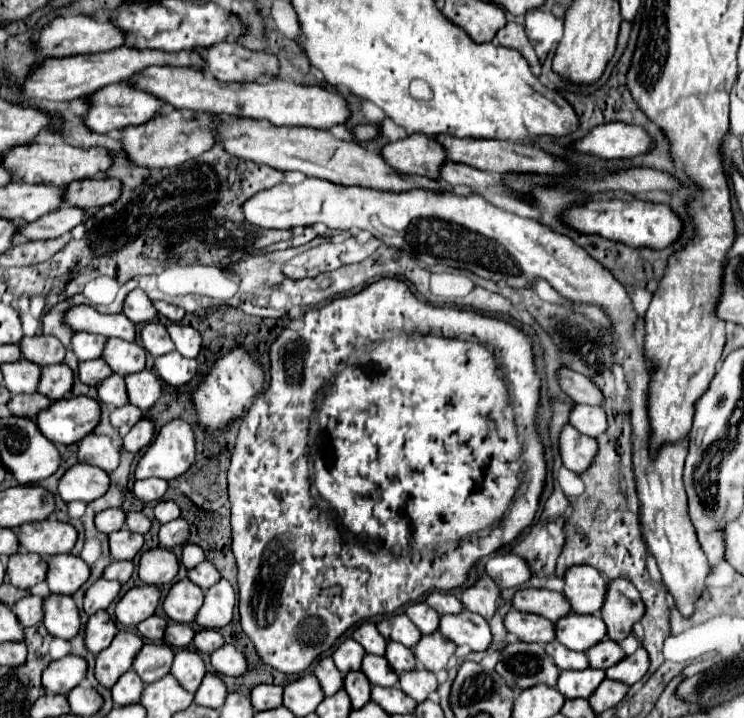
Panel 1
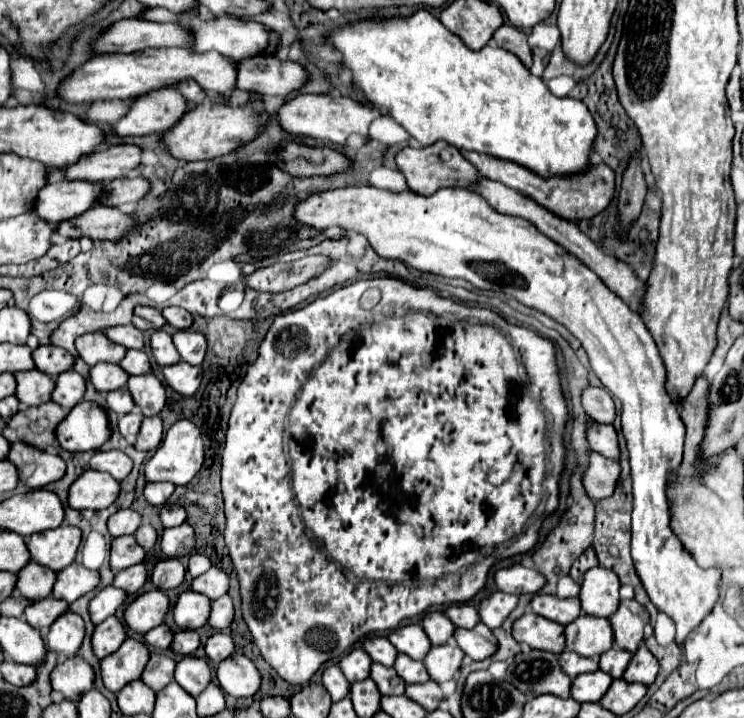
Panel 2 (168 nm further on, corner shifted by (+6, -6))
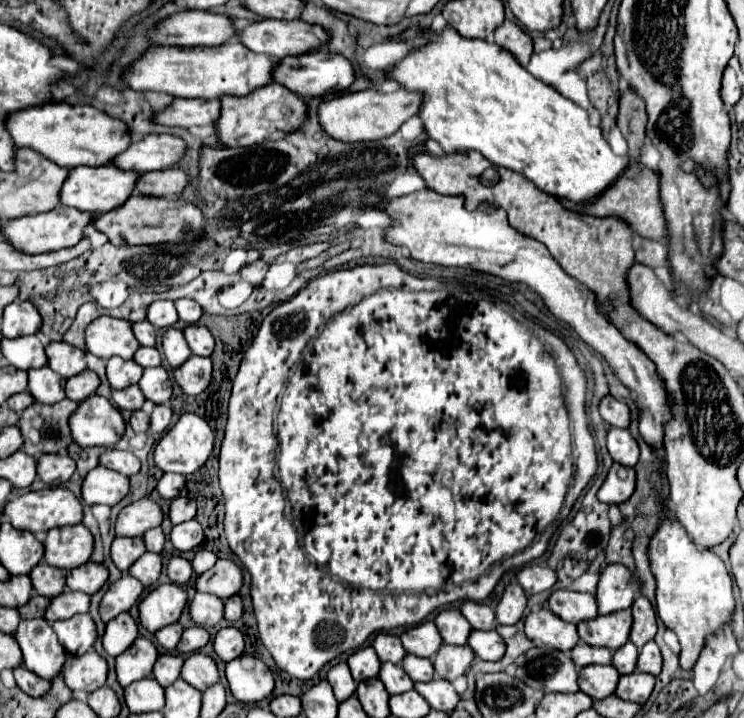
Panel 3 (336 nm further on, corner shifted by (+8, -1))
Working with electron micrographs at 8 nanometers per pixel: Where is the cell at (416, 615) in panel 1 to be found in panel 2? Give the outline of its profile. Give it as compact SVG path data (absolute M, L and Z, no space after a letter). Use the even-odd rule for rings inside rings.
M429 613L423 619L423 629L429 635L433 645L445 645L453 637L457 627L451 623L451 619L447 619L447 615L443 615L443 613Z

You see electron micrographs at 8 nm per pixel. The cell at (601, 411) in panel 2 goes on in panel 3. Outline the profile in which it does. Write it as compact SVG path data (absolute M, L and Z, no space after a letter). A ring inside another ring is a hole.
M605 396L599 402L599 414L611 426L617 426L617 428L627 428L629 426L629 408L627 408L627 404L615 400L613 396Z

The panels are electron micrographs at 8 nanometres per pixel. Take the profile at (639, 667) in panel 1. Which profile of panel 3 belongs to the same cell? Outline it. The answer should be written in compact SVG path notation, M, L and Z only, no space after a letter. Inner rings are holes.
M653 640L641 648L639 660L637 660L637 670L653 674L653 676L657 676L661 672L661 652Z

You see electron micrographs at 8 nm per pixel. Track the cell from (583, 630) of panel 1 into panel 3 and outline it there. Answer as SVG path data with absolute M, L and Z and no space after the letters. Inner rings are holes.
M621 610L581 622L579 636L589 646L603 646L615 652L629 640L629 626L631 626L631 614L629 610Z

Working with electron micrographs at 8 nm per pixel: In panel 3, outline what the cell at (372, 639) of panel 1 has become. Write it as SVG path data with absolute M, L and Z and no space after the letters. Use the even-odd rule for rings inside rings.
M381 632L375 636L373 640L373 650L377 652L379 660L381 662L393 662L393 664L399 664L401 658L405 656L405 648L401 646L401 640L399 636L395 634L387 634L387 632Z

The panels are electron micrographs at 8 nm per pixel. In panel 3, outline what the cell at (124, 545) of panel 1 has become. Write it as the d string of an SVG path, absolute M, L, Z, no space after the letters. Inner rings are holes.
M117 536L111 544L111 560L121 572L125 572L141 554L145 554L145 544L141 536L133 536L133 538Z

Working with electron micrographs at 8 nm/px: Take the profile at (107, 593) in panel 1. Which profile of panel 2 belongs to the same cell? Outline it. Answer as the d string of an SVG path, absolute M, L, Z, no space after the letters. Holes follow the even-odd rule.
M105 587L103 591L99 591L91 605L89 605L89 615L91 615L91 621L97 625L101 621L105 621L107 617L115 615L115 611L125 603L125 599L129 597L127 591L123 589L117 589L117 587Z

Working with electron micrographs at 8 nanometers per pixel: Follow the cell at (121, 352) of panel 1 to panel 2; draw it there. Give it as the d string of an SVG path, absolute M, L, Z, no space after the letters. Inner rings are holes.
M129 349L127 355L123 357L123 361L119 363L129 375L143 375L147 371L151 371L151 361L147 357L145 351L137 351L137 349Z

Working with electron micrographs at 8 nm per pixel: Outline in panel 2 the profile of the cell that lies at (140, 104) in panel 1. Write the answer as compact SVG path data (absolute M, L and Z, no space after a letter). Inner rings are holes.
M175 89L151 91L139 97L131 105L129 113L113 127L121 137L163 133L169 131L179 121L179 117L187 113L187 109L187 99L183 99L183 95L179 95Z

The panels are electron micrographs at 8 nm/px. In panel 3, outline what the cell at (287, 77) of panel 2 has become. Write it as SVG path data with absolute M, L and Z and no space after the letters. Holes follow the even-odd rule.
M315 50L315 52L301 54L301 56L281 58L273 68L273 80L285 86L287 90L293 90L295 94L309 98L309 96L325 96L329 92L341 92L355 80L355 76L353 76L351 62L345 60L343 56Z

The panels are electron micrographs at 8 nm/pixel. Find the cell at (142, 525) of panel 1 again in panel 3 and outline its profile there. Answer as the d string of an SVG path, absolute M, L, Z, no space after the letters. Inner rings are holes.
M151 528L151 530L147 530L147 532L145 532L143 542L145 542L145 546L147 546L147 550L149 550L149 552L157 552L157 554L159 554L159 552L163 550L165 536L163 536L161 528Z

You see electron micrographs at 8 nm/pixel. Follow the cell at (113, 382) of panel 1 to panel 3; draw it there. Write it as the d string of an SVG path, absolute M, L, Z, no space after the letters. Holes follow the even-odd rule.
M129 386L129 388L123 388L123 390L111 390L111 398L115 402L117 408L121 410L139 410L141 404L145 402L145 396L141 394L139 386Z

